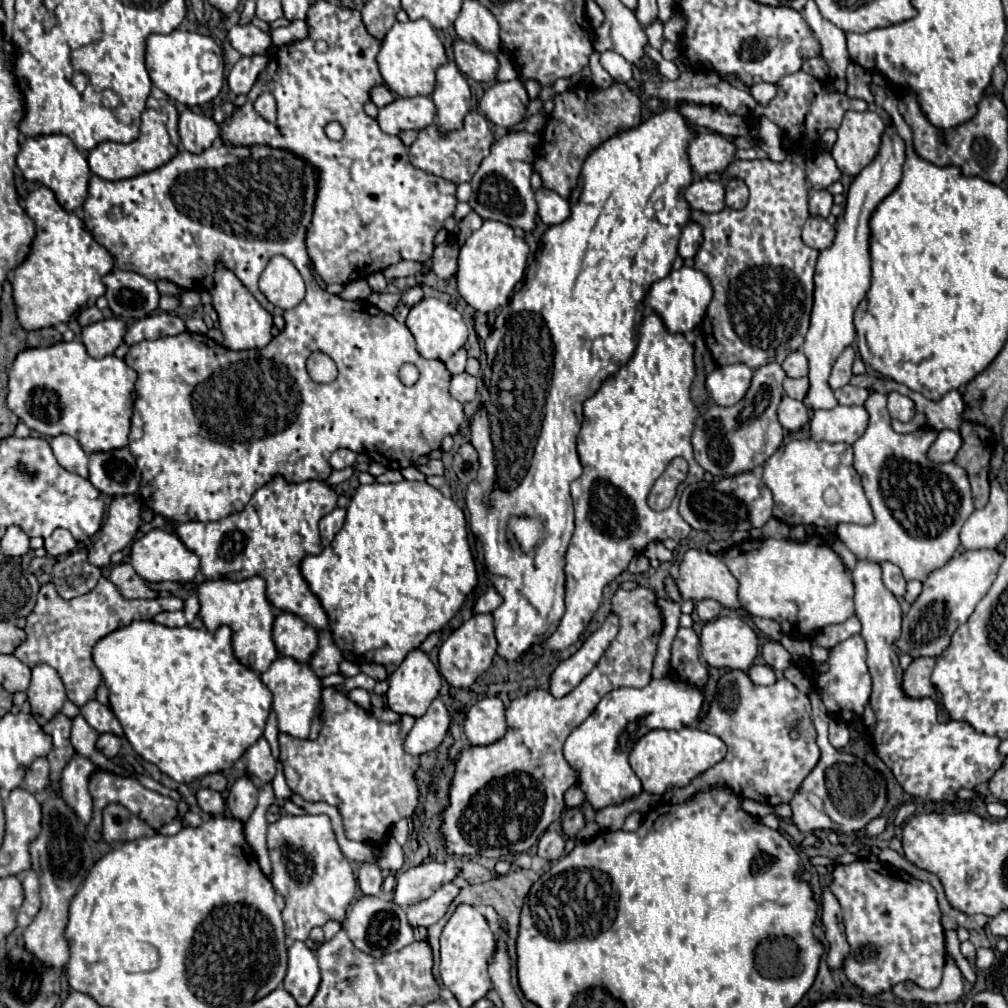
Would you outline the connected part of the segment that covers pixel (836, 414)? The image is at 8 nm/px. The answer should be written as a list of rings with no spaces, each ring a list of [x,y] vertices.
[[[836,406],[832,410],[816,410],[810,420],[810,438],[816,442],[846,442],[854,444],[868,426],[868,412],[864,406],[848,408]]]

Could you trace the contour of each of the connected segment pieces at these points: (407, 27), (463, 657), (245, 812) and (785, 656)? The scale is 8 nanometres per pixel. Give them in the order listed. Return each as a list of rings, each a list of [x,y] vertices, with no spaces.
[[[410,20],[406,24],[396,22],[382,40],[382,48],[378,54],[380,74],[390,88],[390,92],[398,96],[430,96],[436,82],[436,70],[448,62],[442,40],[428,20]]]
[[[474,614],[460,628],[456,628],[440,646],[440,674],[454,688],[470,688],[474,680],[492,664],[496,654],[496,638],[494,638],[494,620],[492,614]]]
[[[242,776],[232,784],[226,802],[228,802],[228,808],[230,808],[232,816],[246,822],[256,808],[258,788],[254,786],[254,782],[248,776]]]
[[[766,642],[762,646],[762,658],[766,660],[768,666],[772,666],[778,672],[784,672],[786,668],[792,666],[792,658],[790,658],[788,650],[784,646],[780,646],[780,642]]]

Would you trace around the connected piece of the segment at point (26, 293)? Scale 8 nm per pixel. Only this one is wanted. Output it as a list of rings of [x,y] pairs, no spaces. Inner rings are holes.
[[[40,186],[38,190],[30,192],[26,198],[26,214],[32,218],[36,226],[36,236],[32,240],[30,252],[26,260],[14,268],[12,276],[12,290],[14,290],[14,304],[16,304],[16,314],[18,322],[22,324],[24,330],[38,330],[46,326],[58,326],[60,322],[68,322],[76,312],[80,312],[84,306],[87,306],[90,300],[96,300],[105,294],[105,286],[102,283],[102,276],[108,274],[114,268],[114,260],[110,252],[96,244],[84,222],[74,214],[64,210],[58,200],[54,198],[54,192],[46,186]]]

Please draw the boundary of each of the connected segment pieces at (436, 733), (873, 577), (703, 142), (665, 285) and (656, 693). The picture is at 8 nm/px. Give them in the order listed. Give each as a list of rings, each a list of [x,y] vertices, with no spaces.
[[[436,698],[428,712],[416,720],[412,730],[408,732],[404,740],[404,750],[408,754],[420,756],[430,750],[434,750],[446,736],[446,730],[450,726],[450,714],[440,698]]]
[[[858,562],[858,566],[852,570],[852,580],[856,588],[854,604],[856,604],[856,616],[862,622],[862,638],[868,646],[868,670],[872,676],[872,710],[876,716],[876,724],[866,728],[872,748],[876,756],[892,770],[904,792],[916,798],[932,800],[932,802],[954,802],[958,798],[960,788],[974,788],[982,782],[988,782],[994,772],[1002,766],[1004,754],[998,752],[1000,740],[996,736],[978,734],[968,722],[956,722],[950,720],[946,724],[940,724],[936,718],[936,702],[932,698],[908,698],[902,690],[902,668],[898,664],[898,650],[896,640],[900,638],[900,626],[902,626],[902,610],[898,600],[888,592],[882,584],[882,572],[878,564],[872,562]]]
[[[700,132],[696,140],[688,146],[690,166],[698,176],[720,174],[734,162],[736,146],[732,140],[724,138],[718,132]]]
[[[690,266],[672,270],[666,278],[656,280],[646,296],[646,304],[662,316],[670,332],[690,332],[696,324],[702,322],[710,300],[712,300],[712,286],[708,278],[700,270]]]
[[[672,678],[652,680],[644,688],[616,688],[606,694],[596,710],[574,728],[564,742],[564,758],[570,768],[578,772],[578,786],[584,792],[586,802],[594,810],[600,810],[638,796],[642,792],[640,780],[628,764],[628,754],[636,740],[656,728],[678,730],[692,724],[698,718],[702,702],[702,690],[680,684]]]

